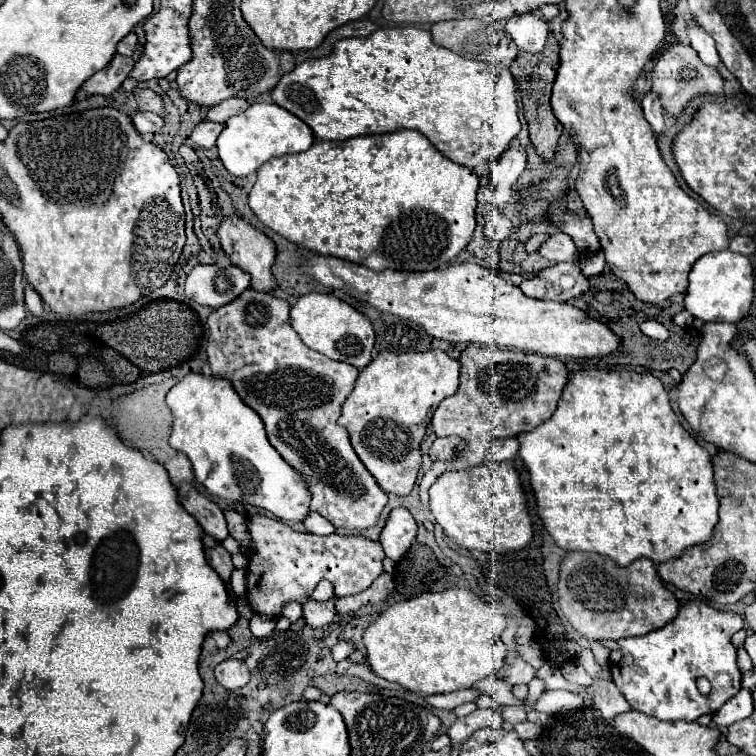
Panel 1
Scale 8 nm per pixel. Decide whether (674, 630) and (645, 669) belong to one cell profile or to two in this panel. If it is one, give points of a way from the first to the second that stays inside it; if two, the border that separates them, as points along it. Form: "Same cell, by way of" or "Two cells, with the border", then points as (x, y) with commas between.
Same cell, by way of (661, 639), (663, 652)

